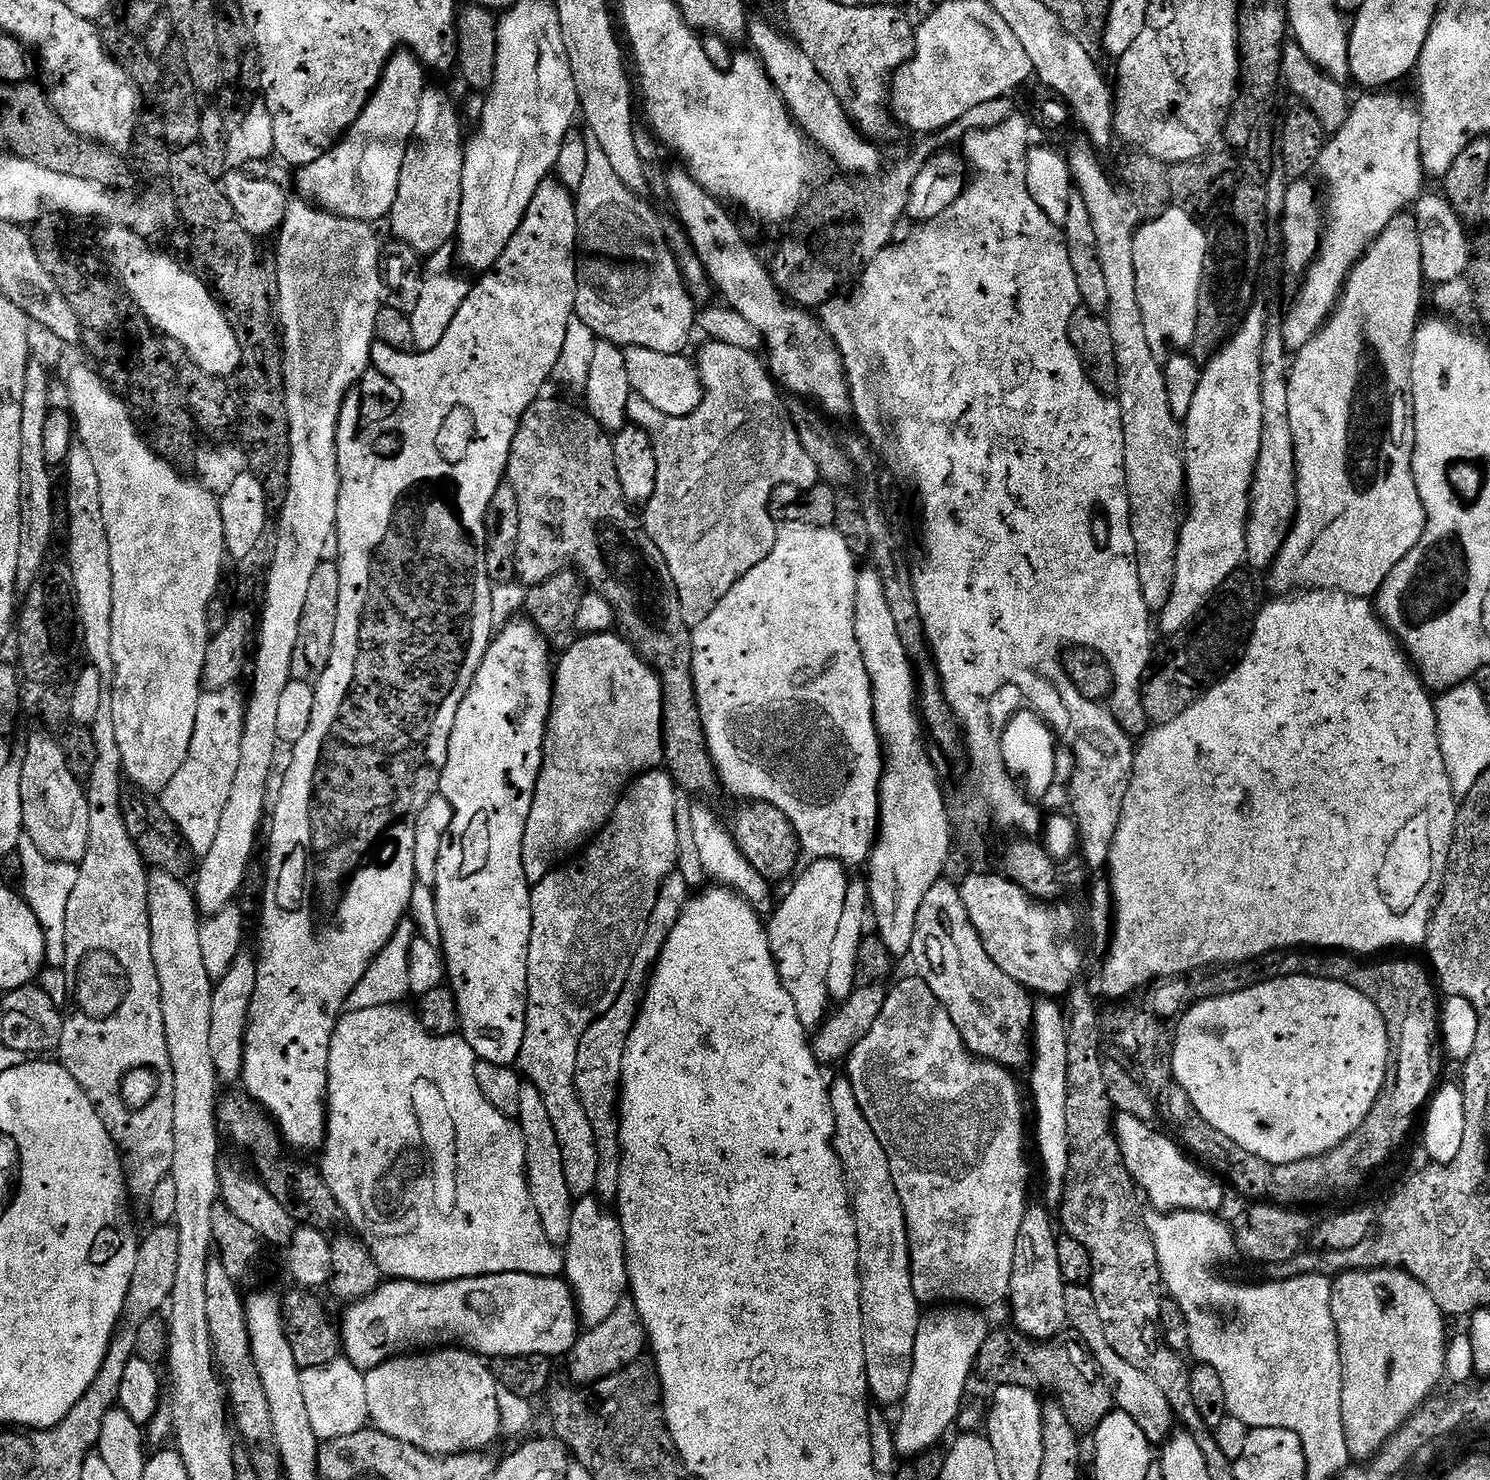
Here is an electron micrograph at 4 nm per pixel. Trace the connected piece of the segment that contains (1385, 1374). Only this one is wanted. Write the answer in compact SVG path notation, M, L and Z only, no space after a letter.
M1377 1266L1369 1272L1348 1272L1340 1281L1335 1281L1332 1290L1332 1310L1336 1319L1337 1334L1340 1339L1341 1362L1344 1367L1344 1389L1342 1390L1342 1422L1345 1426L1346 1446L1349 1457L1360 1462L1368 1462L1376 1457L1383 1446L1415 1412L1428 1400L1433 1399L1435 1389L1446 1380L1446 1354L1448 1353L1448 1342L1450 1332L1444 1329L1446 1317L1444 1311L1434 1302L1434 1298L1428 1293L1428 1288L1422 1286L1409 1272L1399 1268L1385 1268Z

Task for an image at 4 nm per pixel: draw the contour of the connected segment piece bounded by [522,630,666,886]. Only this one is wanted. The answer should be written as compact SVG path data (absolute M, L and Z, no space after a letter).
M615 631L593 632L579 637L568 651L559 657L554 668L554 687L552 690L552 710L548 722L548 734L546 737L546 751L544 753L544 770L540 773L540 781L536 784L536 797L530 810L530 818L526 826L524 835L524 853L522 862L524 863L524 873L529 885L540 884L565 858L579 853L607 826L608 821L617 815L622 804L622 797L628 791L633 780L644 773L659 769L664 764L664 745L666 737L664 734L664 686L660 683L660 678L656 674L656 669L628 643L623 635Z

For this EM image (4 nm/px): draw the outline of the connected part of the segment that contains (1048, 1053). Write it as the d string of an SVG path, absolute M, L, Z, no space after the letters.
M1042 1014L1035 1015L1034 1033L1032 1036L1032 1074L1030 1088L1034 1096L1036 1112L1036 1146L1044 1168L1046 1178L1045 1203L1052 1208L1059 1207L1064 1197L1065 1178L1069 1168L1071 1141L1068 1138L1068 1119L1066 1118L1068 1044L1066 1028L1063 1023L1057 1025L1053 1018Z

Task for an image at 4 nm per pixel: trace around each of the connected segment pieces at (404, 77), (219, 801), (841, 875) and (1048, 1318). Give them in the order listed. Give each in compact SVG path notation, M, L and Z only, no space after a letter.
M411 50L397 51L384 67L384 76L380 85L368 100L362 114L344 133L342 139L323 156L314 162L303 165L300 172L300 188L309 201L315 202L325 212L333 212L347 220L362 220L377 222L383 218L391 217L392 207L398 198L398 182L402 178L402 162L408 153L408 145L412 143L412 135L418 126L418 114L422 94L426 91L424 84L426 69L420 63L415 52Z
M236 686L217 688L201 695L190 754L182 770L178 770L178 774L162 793L169 818L178 827L184 828L185 834L192 839L193 846L201 850L212 846L222 810L226 810L226 802L234 786L234 774L238 774L238 762L242 758L246 696L238 689Z
M815 860L809 865L804 873L803 871L799 873L800 881L789 890L788 897L781 904L779 901L778 907L771 913L772 924L770 920L767 929L768 941L772 944L772 955L775 956L780 969L780 979L784 989L794 998L798 1018L805 1030L816 1030L824 1023L830 1008L826 976L830 970L834 938L837 937L838 926L842 921L842 910L846 905L850 878L849 869L839 860Z
M1041 1206L1029 1207L1022 1222L1022 1230L1016 1243L1014 1270L1010 1278L1010 1305L1015 1331L1024 1333L1031 1340L1052 1342L1065 1327L1069 1327L1066 1294L1068 1288L1059 1266L1058 1232L1052 1229L1052 1220L1048 1217L1049 1209Z

